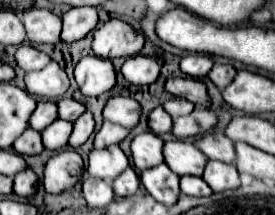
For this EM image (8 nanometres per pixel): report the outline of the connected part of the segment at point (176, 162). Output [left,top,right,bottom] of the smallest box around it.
[163,140,207,176]

